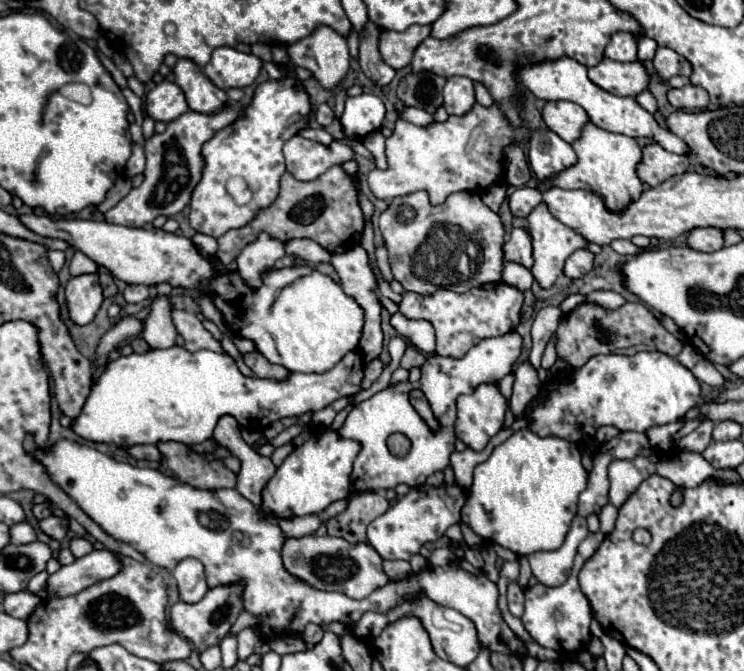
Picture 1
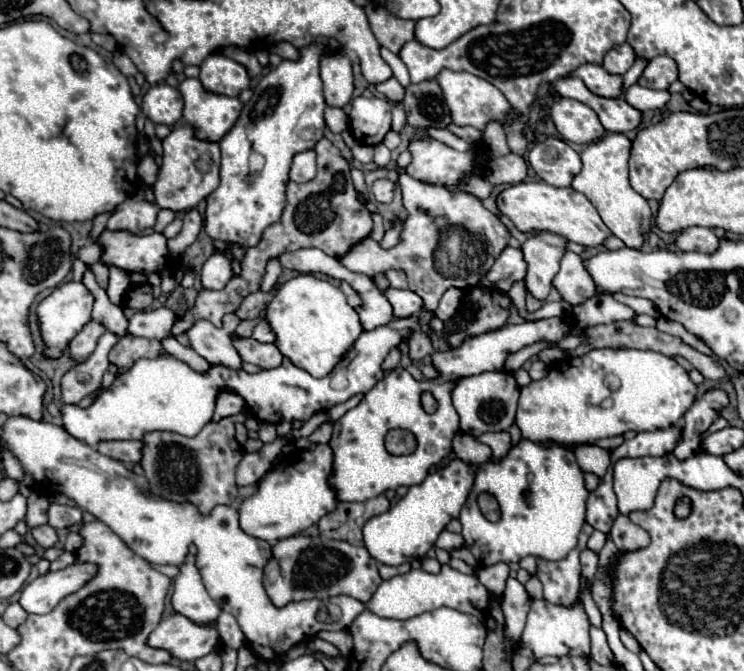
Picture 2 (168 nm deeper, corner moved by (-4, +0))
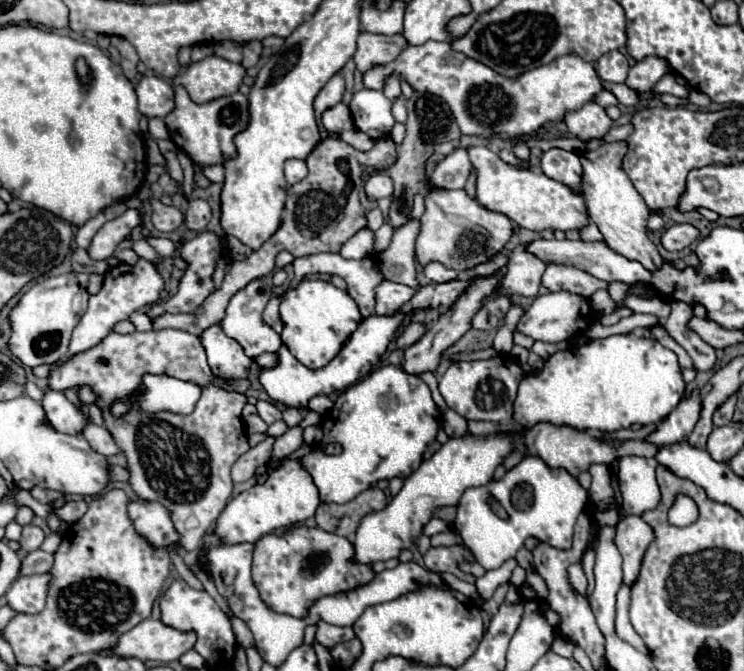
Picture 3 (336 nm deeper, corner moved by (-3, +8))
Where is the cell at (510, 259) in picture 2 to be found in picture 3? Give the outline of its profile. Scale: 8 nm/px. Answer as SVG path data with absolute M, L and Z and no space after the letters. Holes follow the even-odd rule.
M500 274L492 276L492 278L478 278L470 284L470 288L458 298L458 302L454 302L436 322L432 322L426 330L426 334L412 346L408 346L404 350L404 364L402 364L402 370L408 372L408 374L422 374L422 372L434 372L436 366L440 364L440 358L444 354L446 348L450 348L458 338L462 338L464 332L470 330L470 322L472 322L472 316L478 312L478 308L482 306L482 302L486 298L490 298L494 292L496 292L496 286L500 282Z

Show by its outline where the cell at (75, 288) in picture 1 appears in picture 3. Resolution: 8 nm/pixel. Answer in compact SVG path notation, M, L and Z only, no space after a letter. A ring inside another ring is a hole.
M72 272L62 276L50 276L34 284L8 314L10 354L16 356L28 368L60 362L68 352L72 330L76 328L86 308L88 308L88 292L80 288L76 274Z

